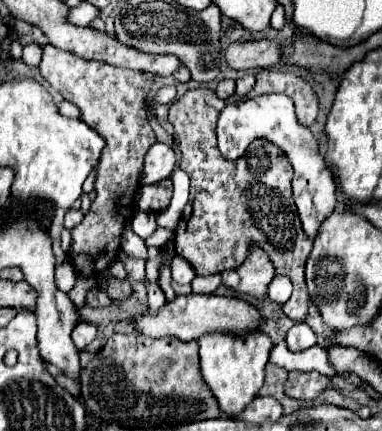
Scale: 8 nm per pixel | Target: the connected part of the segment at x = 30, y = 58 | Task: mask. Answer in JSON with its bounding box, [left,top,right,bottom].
[21,44,41,66]

